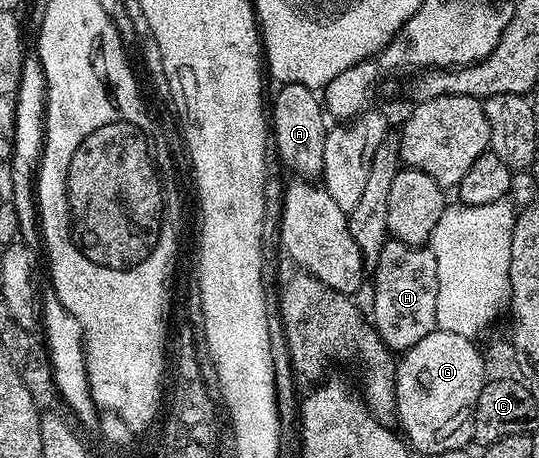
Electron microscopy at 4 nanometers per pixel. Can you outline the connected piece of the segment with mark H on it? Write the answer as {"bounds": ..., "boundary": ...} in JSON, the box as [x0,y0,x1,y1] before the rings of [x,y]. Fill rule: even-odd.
{"bounds":[370,238,437,353],"boundary":[[[390,238],[381,246],[379,260],[373,265],[375,272],[375,301],[370,315],[376,332],[384,346],[392,353],[409,351],[425,334],[435,331],[437,322],[437,258],[430,247],[406,244]]]}

